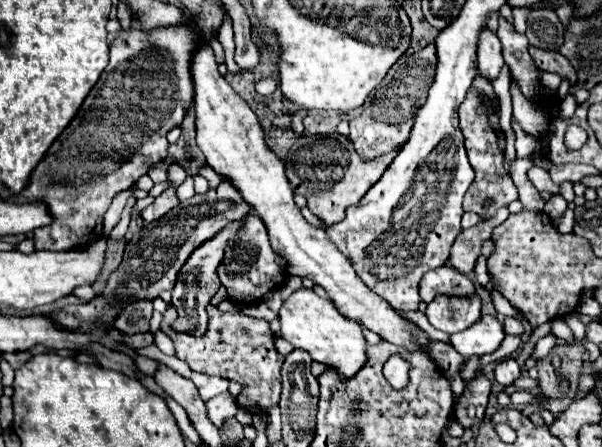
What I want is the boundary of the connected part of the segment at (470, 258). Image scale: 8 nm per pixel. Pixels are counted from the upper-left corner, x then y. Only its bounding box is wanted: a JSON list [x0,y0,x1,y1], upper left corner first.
[448,207,508,275]

